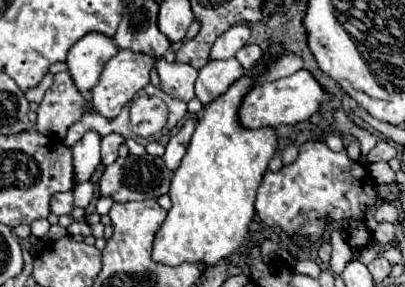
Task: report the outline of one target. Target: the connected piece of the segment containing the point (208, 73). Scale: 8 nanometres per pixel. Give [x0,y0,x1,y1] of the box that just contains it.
[195,59,245,105]

